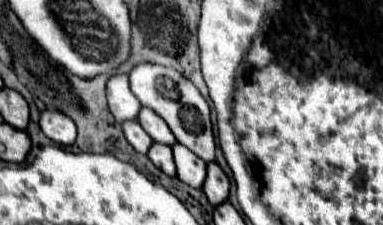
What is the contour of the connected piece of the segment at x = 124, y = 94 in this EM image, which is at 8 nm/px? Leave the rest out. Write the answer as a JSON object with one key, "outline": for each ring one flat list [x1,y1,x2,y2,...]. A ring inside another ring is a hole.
{"outline":[[113,75,107,81,107,101,109,101,111,113,117,117,119,123,129,121,129,119,137,119,141,105,139,105,139,99,135,99,129,89,127,75]]}

